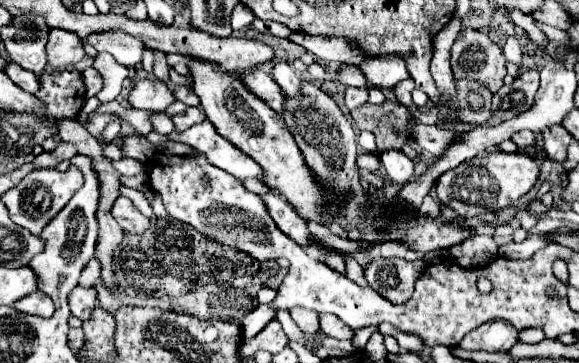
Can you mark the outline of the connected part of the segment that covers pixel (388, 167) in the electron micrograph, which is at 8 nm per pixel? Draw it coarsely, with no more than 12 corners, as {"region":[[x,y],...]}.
{"region":[[381,151],[381,165],[393,183],[413,179],[413,163],[403,151]]}

